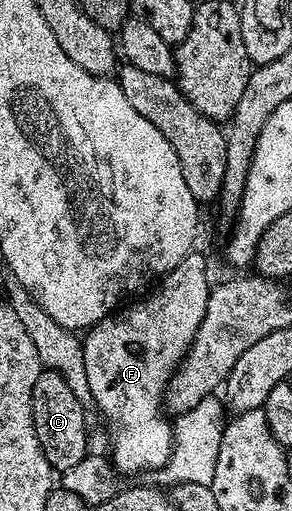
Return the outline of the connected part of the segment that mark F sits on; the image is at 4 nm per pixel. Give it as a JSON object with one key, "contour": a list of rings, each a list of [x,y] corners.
{"contour":[[[192,250],[172,271],[161,277],[156,287],[158,288],[150,296],[138,301],[132,308],[113,313],[100,323],[94,324],[83,339],[84,366],[89,390],[94,396],[97,411],[102,412],[110,424],[113,448],[110,460],[121,475],[148,470],[159,471],[171,456],[173,425],[162,409],[165,388],[177,371],[178,365],[185,359],[195,332],[203,320],[212,287],[211,281],[208,282],[205,258],[198,250]]]}

